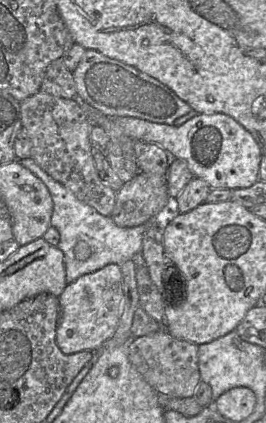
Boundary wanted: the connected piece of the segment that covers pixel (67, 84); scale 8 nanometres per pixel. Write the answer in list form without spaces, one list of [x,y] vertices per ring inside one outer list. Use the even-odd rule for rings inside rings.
[[[62,58],[50,63],[39,91],[63,99],[76,98],[77,92],[73,74],[66,69]]]

